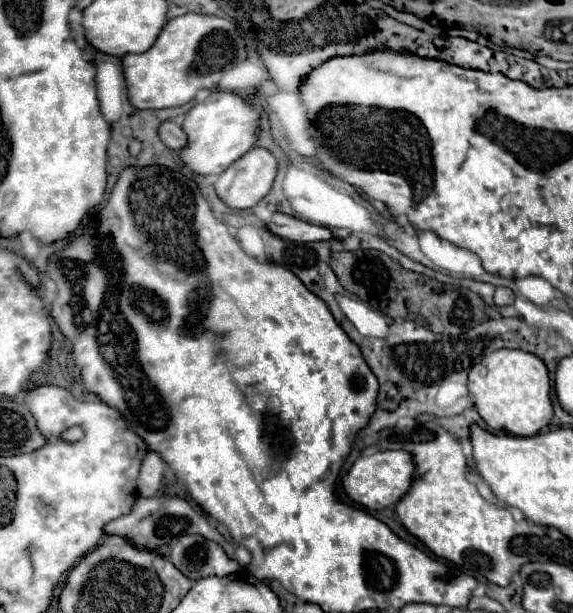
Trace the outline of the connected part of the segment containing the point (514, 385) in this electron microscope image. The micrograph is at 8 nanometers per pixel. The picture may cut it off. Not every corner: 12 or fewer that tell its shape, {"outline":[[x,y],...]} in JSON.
{"outline":[[492,351],[468,375],[488,427],[536,435],[554,417],[544,361]]}

